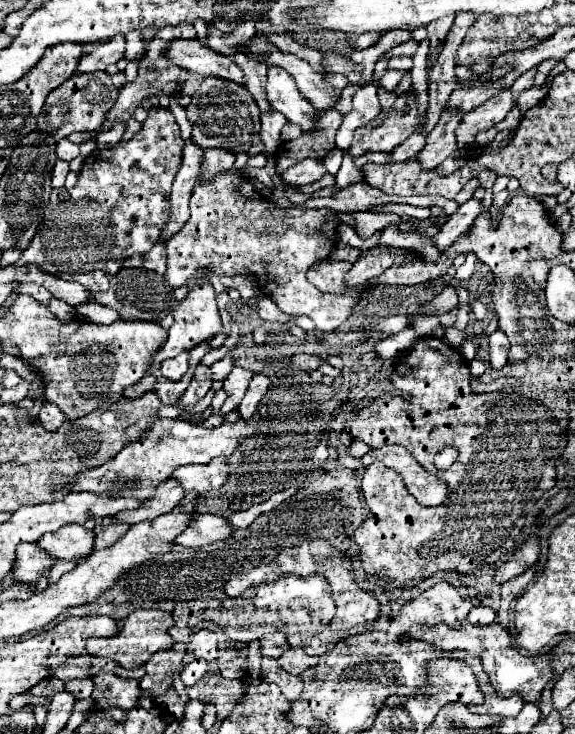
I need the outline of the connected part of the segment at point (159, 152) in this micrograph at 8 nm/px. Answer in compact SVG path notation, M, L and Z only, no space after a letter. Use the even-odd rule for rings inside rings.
M163 107L151 109L143 129L131 141L103 151L97 149L85 159L75 187L51 191L51 201L37 229L37 237L33 237L29 249L21 253L15 265L37 265L41 271L65 281L81 283L89 291L109 289L109 279L117 275L117 269L123 267L123 261L131 255L147 253L157 243L161 227L169 221L169 195L177 169L181 167L181 149L183 139L179 137L179 125L173 113Z

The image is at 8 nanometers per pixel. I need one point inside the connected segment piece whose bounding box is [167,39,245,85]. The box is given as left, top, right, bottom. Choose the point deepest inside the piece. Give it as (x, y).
(192, 55)

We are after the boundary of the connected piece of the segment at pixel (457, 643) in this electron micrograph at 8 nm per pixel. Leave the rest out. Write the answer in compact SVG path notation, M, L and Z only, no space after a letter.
M463 621L459 629L449 629L445 623L427 627L427 625L417 625L417 631L411 631L409 637L405 637L403 641L417 637L417 639L425 639L431 645L441 647L443 651L455 651L455 649L463 649L467 653L479 655L483 661L483 669L491 679L491 685L495 687L495 691L501 697L509 697L509 695L521 695L523 701L527 703L537 703L541 697L543 687L553 679L553 671L549 667L551 655L537 655L535 661L531 661L513 641L511 633L501 627L499 623L491 623L491 625L483 625L483 627L475 627L469 621Z

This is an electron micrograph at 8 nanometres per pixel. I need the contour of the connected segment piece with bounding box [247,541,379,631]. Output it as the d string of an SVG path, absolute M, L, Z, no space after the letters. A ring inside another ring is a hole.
M303 541L303 543L295 545L293 549L289 549L289 553L281 553L281 557L271 561L271 565L261 565L261 569L251 569L247 573L247 587L261 585L261 583L273 583L275 579L279 579L281 575L287 575L287 573L293 573L293 575L319 573L329 581L333 601L335 601L335 607L337 607L337 613L335 613L335 617L331 621L331 627L335 631L345 631L345 629L351 629L351 627L355 627L359 623L371 623L379 615L377 599L371 593L361 591L355 585L349 567L351 567L351 559L345 557L343 553L335 551L327 541Z

